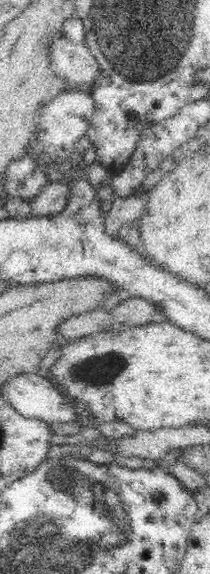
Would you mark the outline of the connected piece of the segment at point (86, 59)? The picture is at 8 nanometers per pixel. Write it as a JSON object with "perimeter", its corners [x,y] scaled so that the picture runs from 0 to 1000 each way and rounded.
{"perimeter":[[[310,61],[248,77],[233,94],[243,122],[324,143],[329,155],[376,146],[443,146],[471,131],[471,111],[405,75],[343,73]]]}

